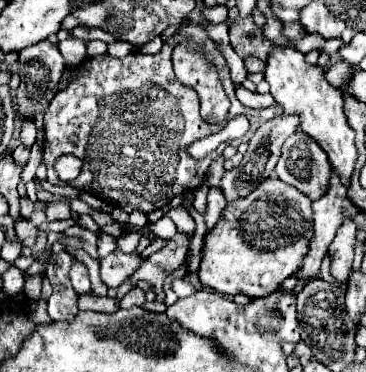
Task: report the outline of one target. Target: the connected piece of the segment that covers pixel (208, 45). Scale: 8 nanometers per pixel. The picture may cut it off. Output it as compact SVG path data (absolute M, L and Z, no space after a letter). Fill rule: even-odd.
M183 23L181 31L181 35L169 37L163 43L163 49L155 55L145 55L139 51L131 51L127 57L121 59L99 55L85 59L77 67L75 81L71 81L67 89L59 91L45 111L43 161L47 165L47 179L51 183L61 183L53 171L55 159L59 159L61 155L75 155L83 161L83 171L77 179L69 181L71 187L89 191L103 201L111 201L125 213L151 213L169 205L175 195L197 189L205 181L207 167L219 153L213 151L203 159L193 159L187 153L187 147L193 141L217 133L238 115L245 115L251 123L247 137L251 137L263 121L283 115L283 109L277 105L255 111L245 109L235 99L230 70L225 57L217 49L217 43L213 43L205 29L199 29L195 23ZM185 37L191 37L191 43L195 43L195 47L205 47L207 59L213 61L223 89L231 101L228 119L219 125L209 125L199 115L197 93L193 93L193 87L179 83L173 73L171 53Z

